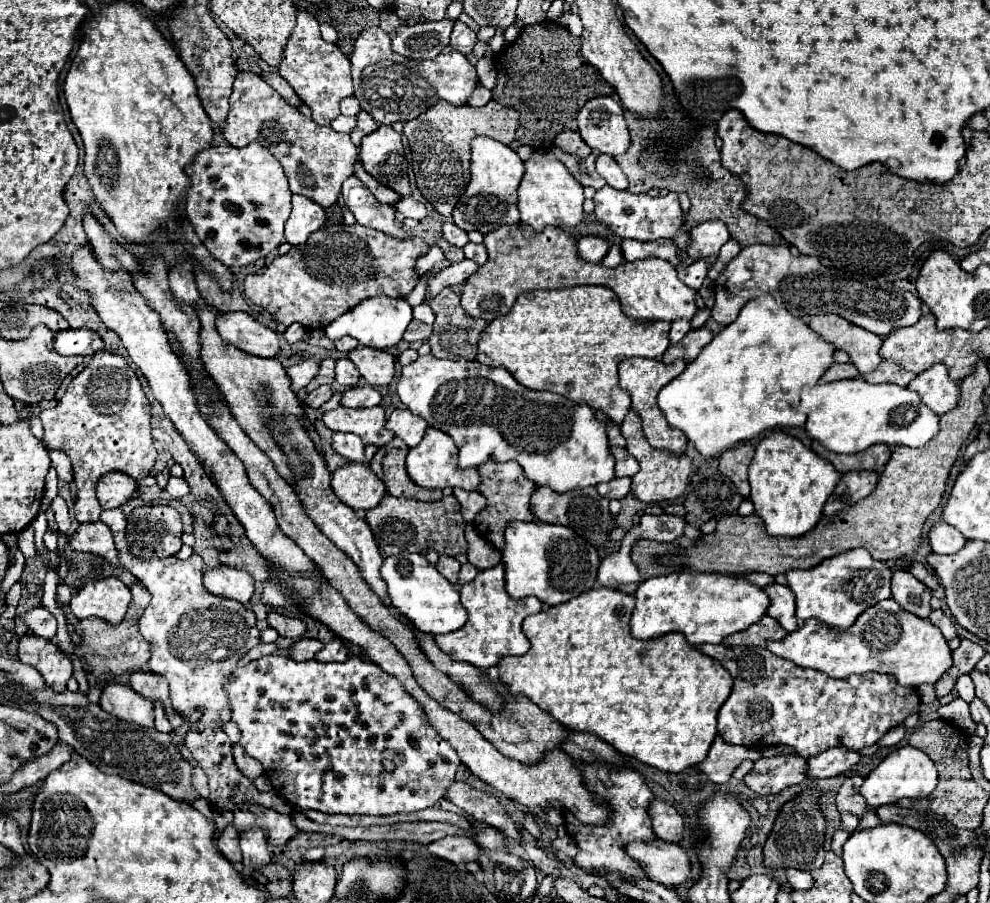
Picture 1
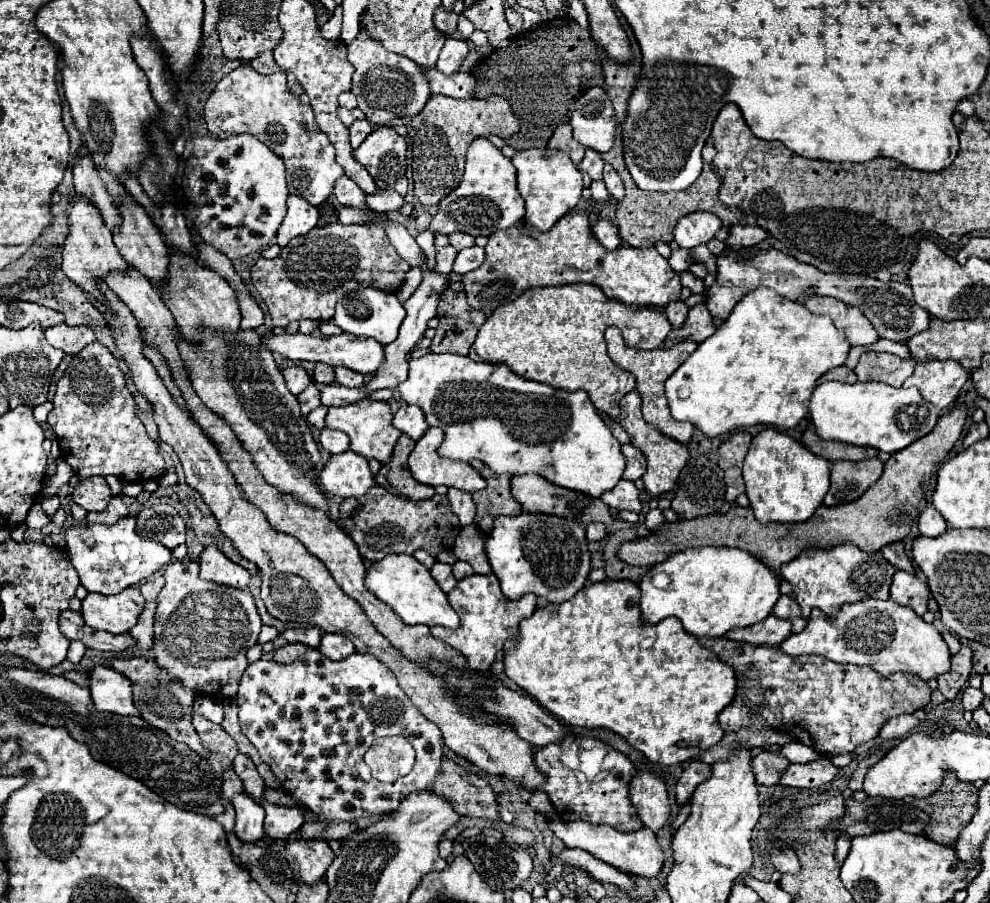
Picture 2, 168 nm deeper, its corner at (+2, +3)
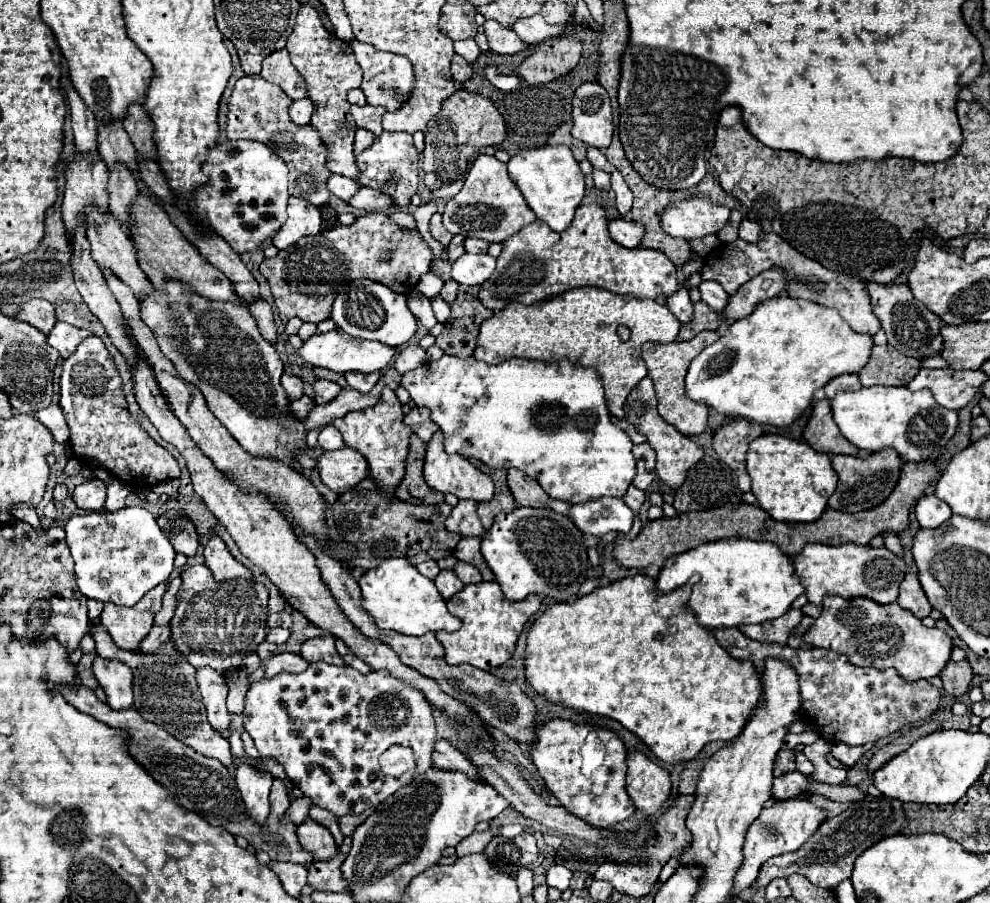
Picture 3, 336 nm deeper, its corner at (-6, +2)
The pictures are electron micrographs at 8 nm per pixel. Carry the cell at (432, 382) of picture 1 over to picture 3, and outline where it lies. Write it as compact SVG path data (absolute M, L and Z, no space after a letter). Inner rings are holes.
M443 356L441 360L435 362L427 362L417 370L405 372L401 386L409 392L411 400L417 406L425 406L431 410L431 420L441 428L443 432L443 442L445 442L445 452L447 454L461 454L461 456L471 456L481 460L483 464L487 464L489 468L517 468L521 472L525 472L527 476L531 476L533 480L537 480L541 484L541 488L557 500L563 500L567 504L579 504L579 502L587 502L587 500L595 500L595 498L603 498L603 496L625 496L629 484L635 478L635 460L631 454L633 442L631 438L617 428L611 422L611 414L605 402L605 392L603 392L603 382L599 378L599 374L591 368L583 368L577 364L571 364L569 360L559 360L559 362L531 362L527 358L511 358L507 362L501 362L497 366L489 366L485 362L479 362L475 358L455 358L455 356Z

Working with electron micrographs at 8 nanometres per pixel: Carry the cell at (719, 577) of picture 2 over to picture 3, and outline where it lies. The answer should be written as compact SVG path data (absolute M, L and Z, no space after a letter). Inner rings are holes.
M729 538L677 554L661 568L657 590L663 594L671 592L687 584L693 576L697 576L697 582L693 584L689 608L695 612L699 624L713 630L779 618L791 608L793 600L805 592L801 580L795 576L791 558L767 540Z

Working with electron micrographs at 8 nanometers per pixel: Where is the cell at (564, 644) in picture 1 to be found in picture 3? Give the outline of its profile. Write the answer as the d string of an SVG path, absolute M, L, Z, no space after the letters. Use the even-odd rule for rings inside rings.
M635 574L631 578L623 578L617 582L611 582L609 586L603 588L595 588L591 594L581 596L573 602L557 602L551 604L531 626L529 630L529 638L527 638L527 660L525 660L525 674L529 684L547 700L551 702L561 702L569 708L575 710L583 710L589 714L601 714L607 718L613 718L617 722L621 722L627 730L631 730L633 734L637 734L649 748L651 752L667 762L667 764L679 764L683 760L693 760L705 744L715 742L715 740L733 740L741 734L741 730L745 728L757 700L761 698L761 676L757 672L757 668L751 662L739 662L735 658L731 658L713 638L713 630L703 628L701 624L697 624L695 614L689 610L687 600L691 596L691 586L681 586L669 594L659 594L655 588L655 580L645 576L645 574Z

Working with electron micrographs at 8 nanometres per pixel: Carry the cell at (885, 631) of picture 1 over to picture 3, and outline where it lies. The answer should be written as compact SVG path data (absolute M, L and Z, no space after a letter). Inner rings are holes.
M825 596L823 612L809 626L803 640L807 644L817 646L817 648L829 648L829 650L835 650L839 654L845 654L851 660L851 664L861 666L861 668L865 668L865 666L875 666L879 670L895 668L897 674L903 680L909 680L909 682L937 676L945 668L945 664L949 662L951 650L953 650L953 642L943 630L923 626L921 620L913 616L913 612L909 612L905 608L899 608L897 602L893 602L893 604L877 604L877 602L873 602L869 598L863 598L863 596L851 598L851 600L845 600L845 598L839 598L839 596Z

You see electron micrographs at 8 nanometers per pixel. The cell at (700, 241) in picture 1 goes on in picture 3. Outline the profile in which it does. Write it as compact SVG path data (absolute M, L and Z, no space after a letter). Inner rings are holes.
M689 196L667 204L661 212L661 226L669 236L685 240L717 234L729 220L731 208L713 204L707 196Z

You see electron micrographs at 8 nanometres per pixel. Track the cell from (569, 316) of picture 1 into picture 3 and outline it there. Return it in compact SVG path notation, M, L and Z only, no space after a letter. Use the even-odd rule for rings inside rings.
M575 288L565 294L547 298L543 302L537 302L533 306L523 306L521 302L511 302L491 318L487 318L481 324L477 346L473 352L473 358L483 360L487 364L499 364L509 358L529 358L529 360L543 360L543 362L559 362L567 358L573 364L581 364L585 368L595 368L605 384L605 396L609 404L609 412L617 418L625 418L623 402L629 396L629 392L648 375L647 367L641 358L641 346L645 342L673 342L679 334L681 322L671 314L671 310L665 304L659 304L657 300L643 300L637 296L619 296L601 288ZM625 324L631 330L631 336L627 342L623 342L617 336L617 328Z

